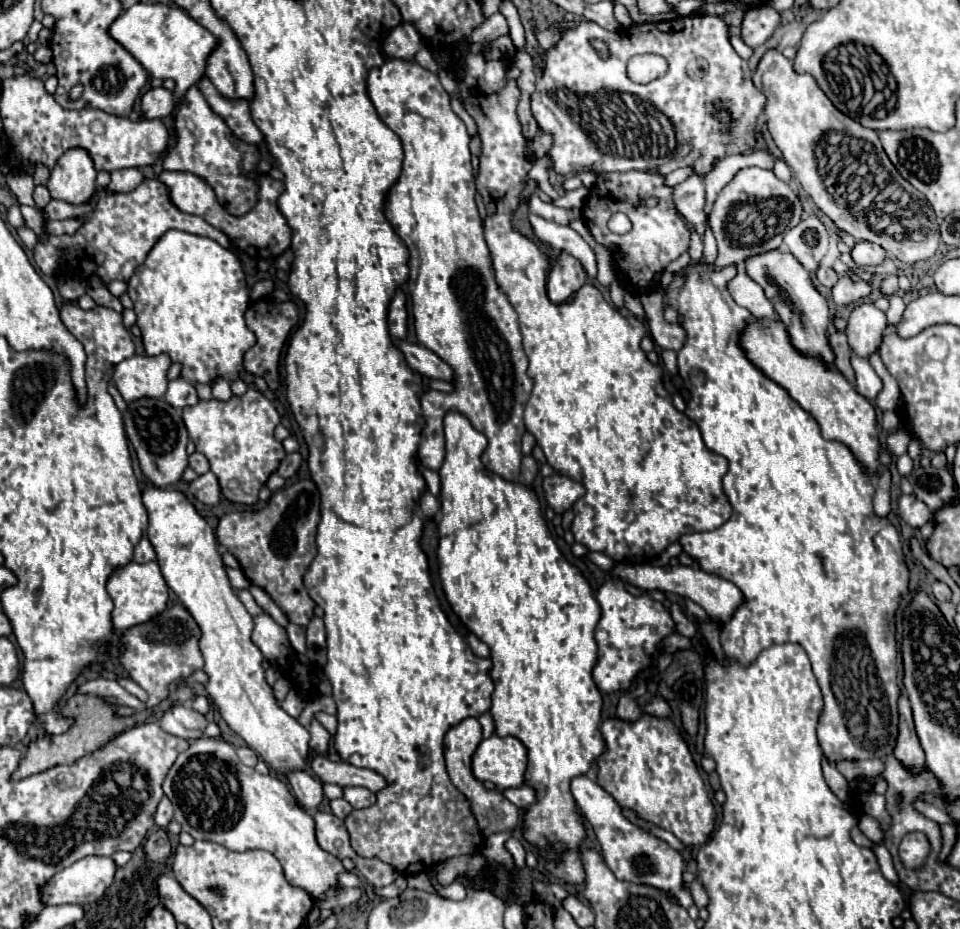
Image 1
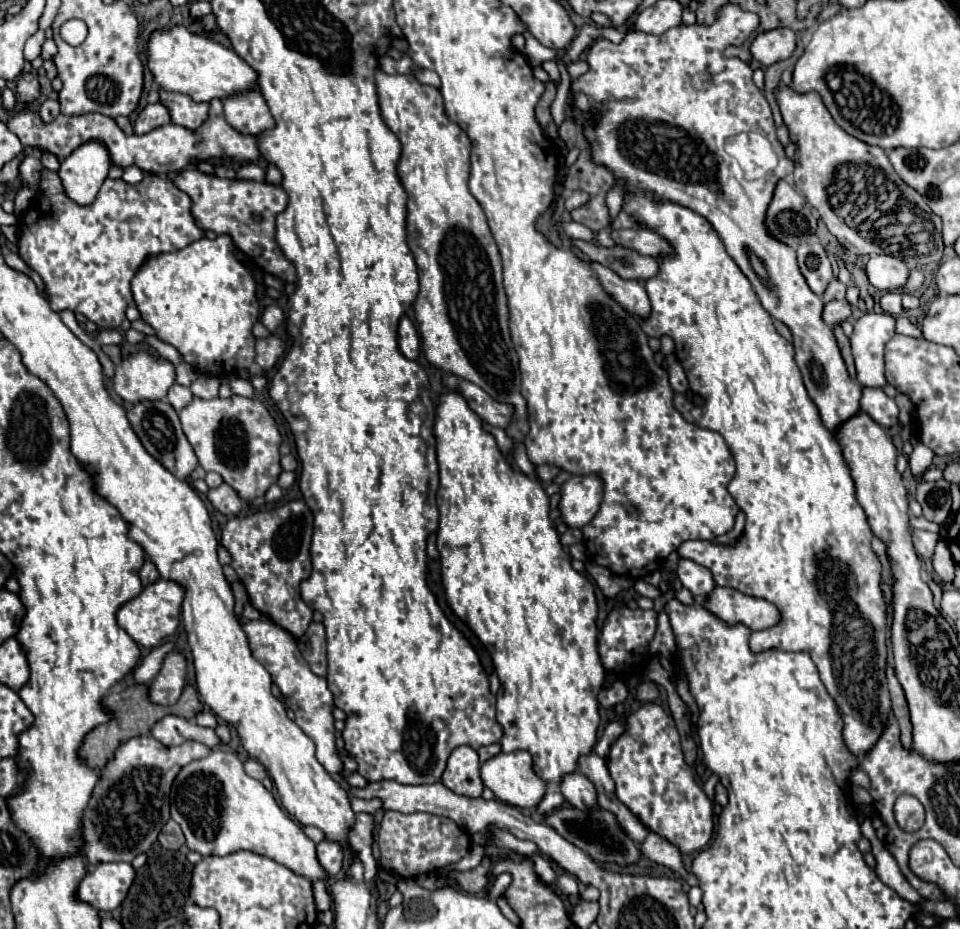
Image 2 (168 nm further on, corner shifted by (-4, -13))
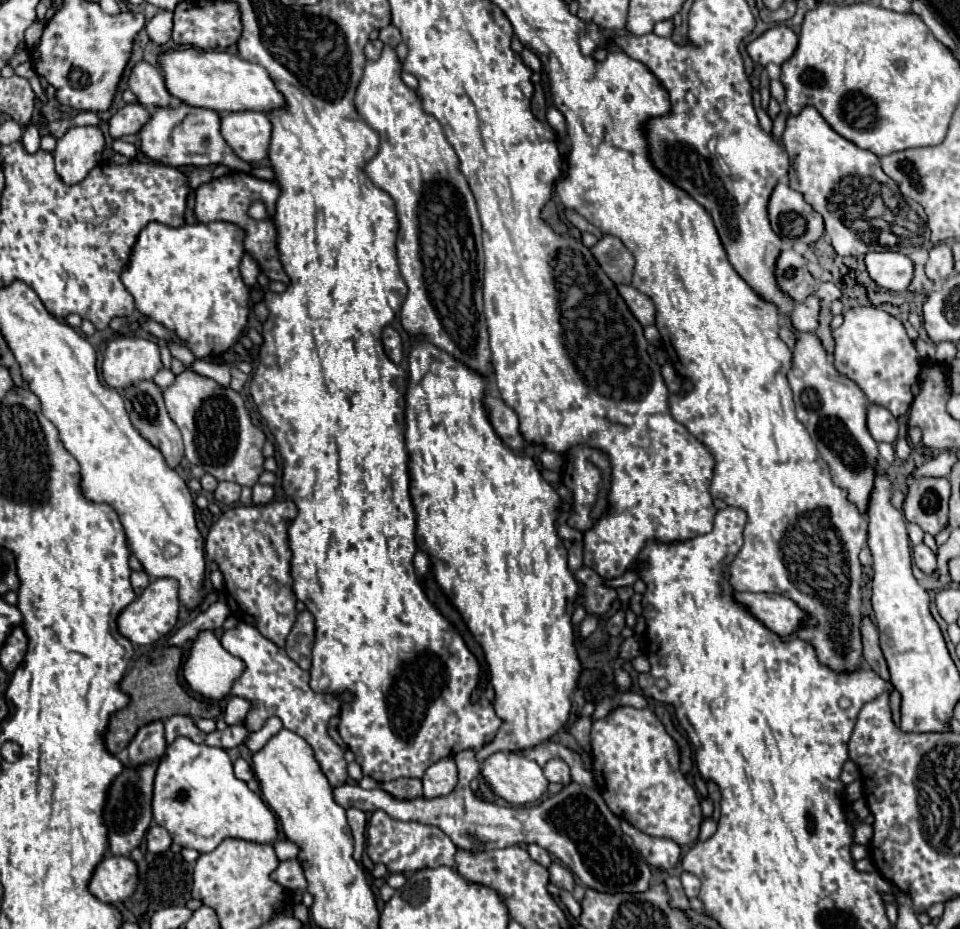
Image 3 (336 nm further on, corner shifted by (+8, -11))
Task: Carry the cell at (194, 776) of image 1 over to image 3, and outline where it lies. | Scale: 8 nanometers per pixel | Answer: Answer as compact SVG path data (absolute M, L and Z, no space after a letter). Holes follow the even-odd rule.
M188 737L174 739L158 763L152 813L156 825L164 827L174 843L200 853L214 851L226 837L274 843L278 835L272 811L244 781L234 777L228 753L220 747L196 745Z

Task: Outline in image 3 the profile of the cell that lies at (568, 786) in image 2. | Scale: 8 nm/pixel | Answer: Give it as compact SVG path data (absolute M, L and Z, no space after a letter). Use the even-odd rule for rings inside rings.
M550 759L544 765L544 775L550 783L570 783L570 769L562 759Z

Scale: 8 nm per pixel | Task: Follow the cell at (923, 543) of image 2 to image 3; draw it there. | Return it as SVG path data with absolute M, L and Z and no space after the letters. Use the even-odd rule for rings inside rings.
M924 543L922 545L914 545L914 563L924 573L934 573L936 571L936 557Z

